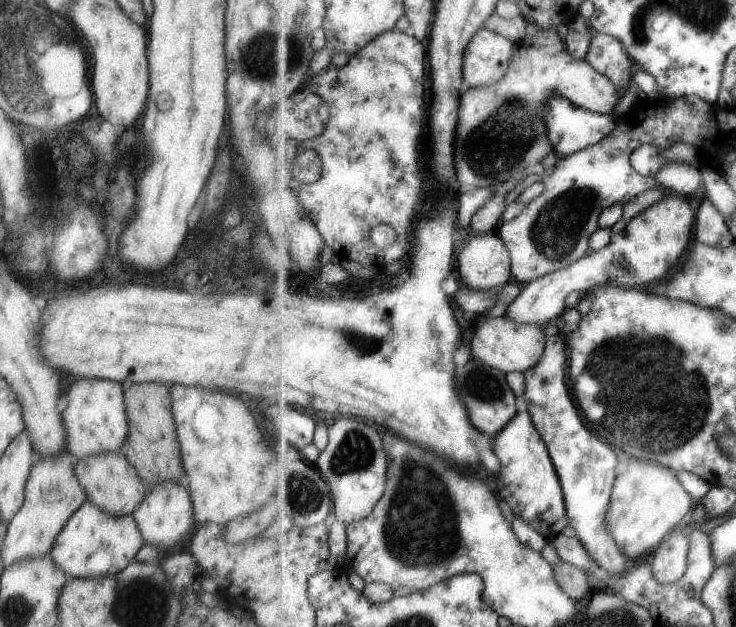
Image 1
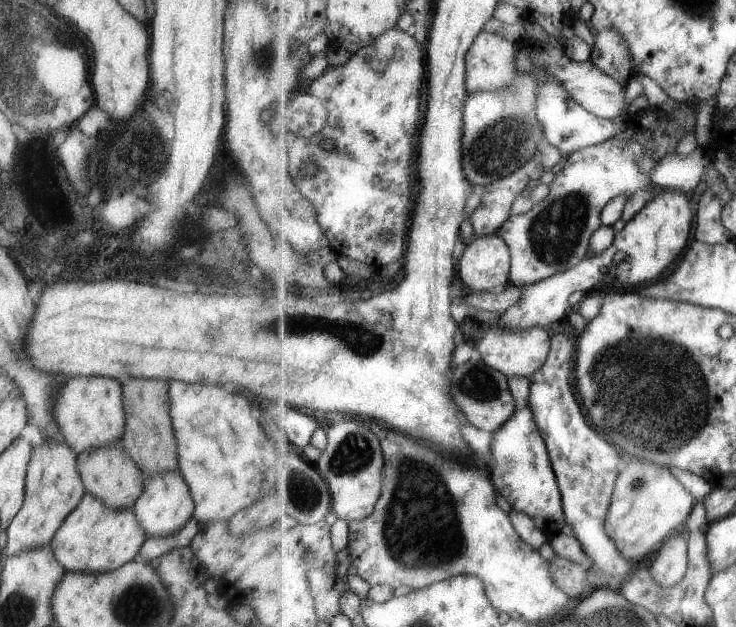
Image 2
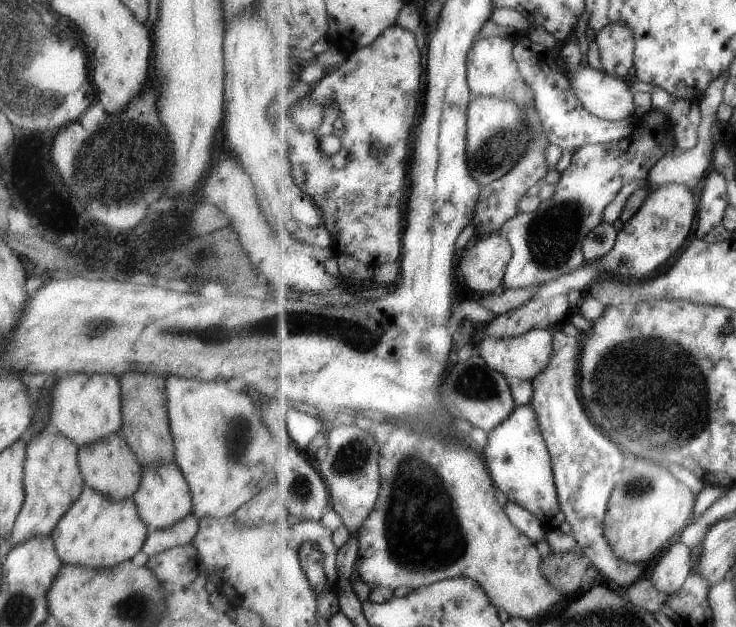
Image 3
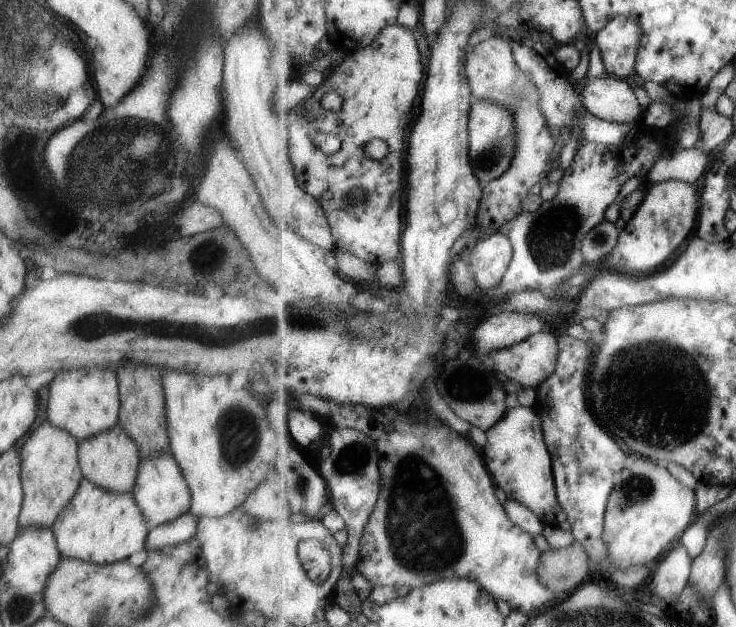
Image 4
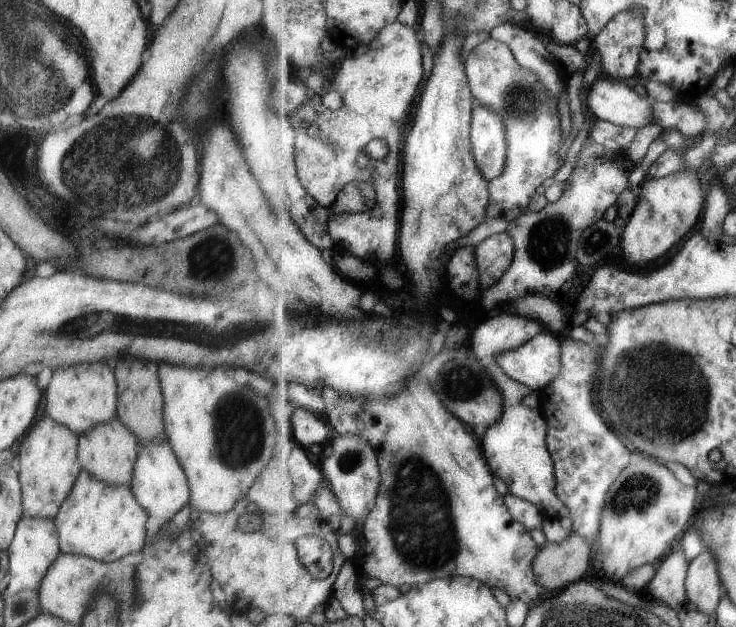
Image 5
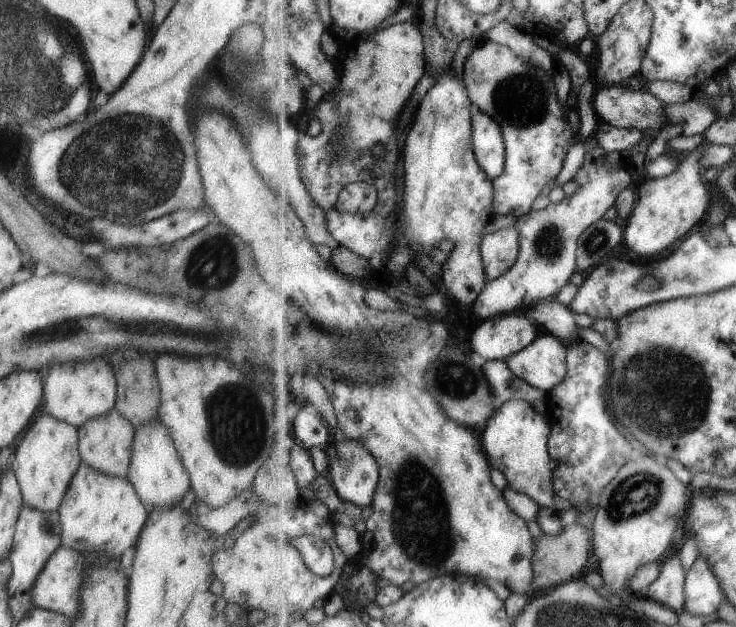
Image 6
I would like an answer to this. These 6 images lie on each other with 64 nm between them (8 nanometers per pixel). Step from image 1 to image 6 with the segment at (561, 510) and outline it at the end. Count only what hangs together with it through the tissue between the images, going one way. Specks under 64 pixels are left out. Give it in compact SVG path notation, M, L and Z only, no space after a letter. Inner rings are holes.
M523 399L506 402L490 416L479 434L490 464L504 474L507 486L528 494L541 507L554 508L557 513L576 508L572 500L559 496L554 487L554 470L558 464L548 449L552 423L547 415L543 416L535 410L532 402Z

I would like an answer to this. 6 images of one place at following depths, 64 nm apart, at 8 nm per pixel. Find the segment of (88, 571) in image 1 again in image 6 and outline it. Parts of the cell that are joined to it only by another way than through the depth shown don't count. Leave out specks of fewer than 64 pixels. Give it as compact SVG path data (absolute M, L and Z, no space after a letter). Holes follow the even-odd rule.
M81 462L57 508L60 544L80 553L93 551L116 559L125 548L134 546L148 511L126 477L106 475Z

